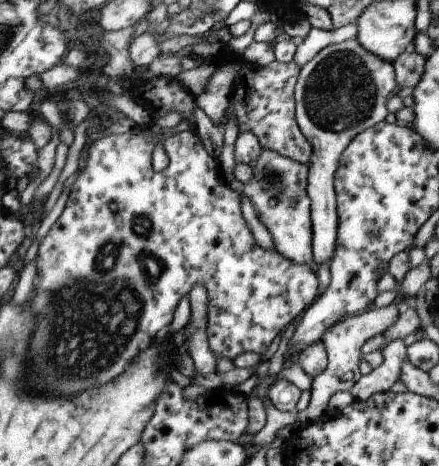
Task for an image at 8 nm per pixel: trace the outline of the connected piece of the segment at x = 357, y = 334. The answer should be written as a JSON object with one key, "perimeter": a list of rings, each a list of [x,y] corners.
{"perimeter":[[[392,302],[388,307],[381,309],[370,307],[360,314],[342,317],[334,326],[331,326],[321,339],[327,352],[327,369],[313,379],[311,384],[310,404],[304,411],[298,413],[298,421],[307,423],[317,421],[327,412],[330,397],[337,392],[350,392],[361,377],[358,363],[362,359],[361,347],[368,339],[384,334],[399,317],[401,306]]]}

